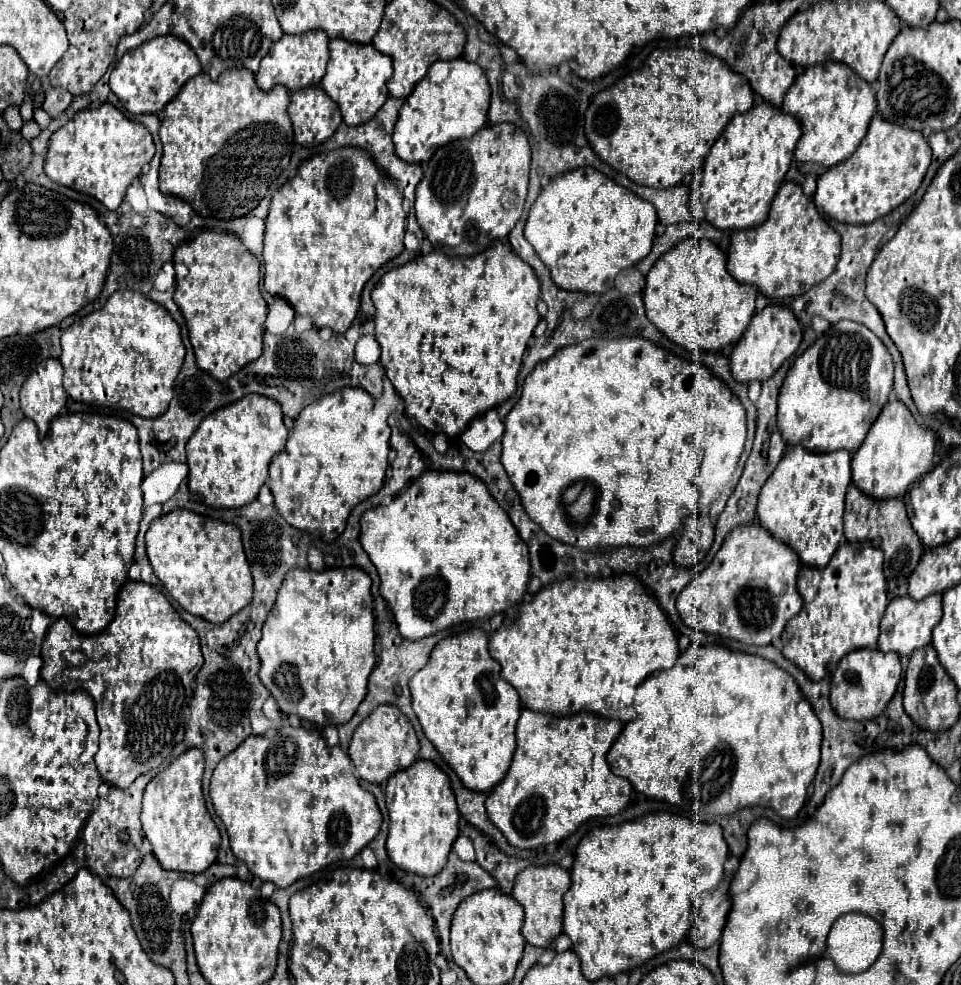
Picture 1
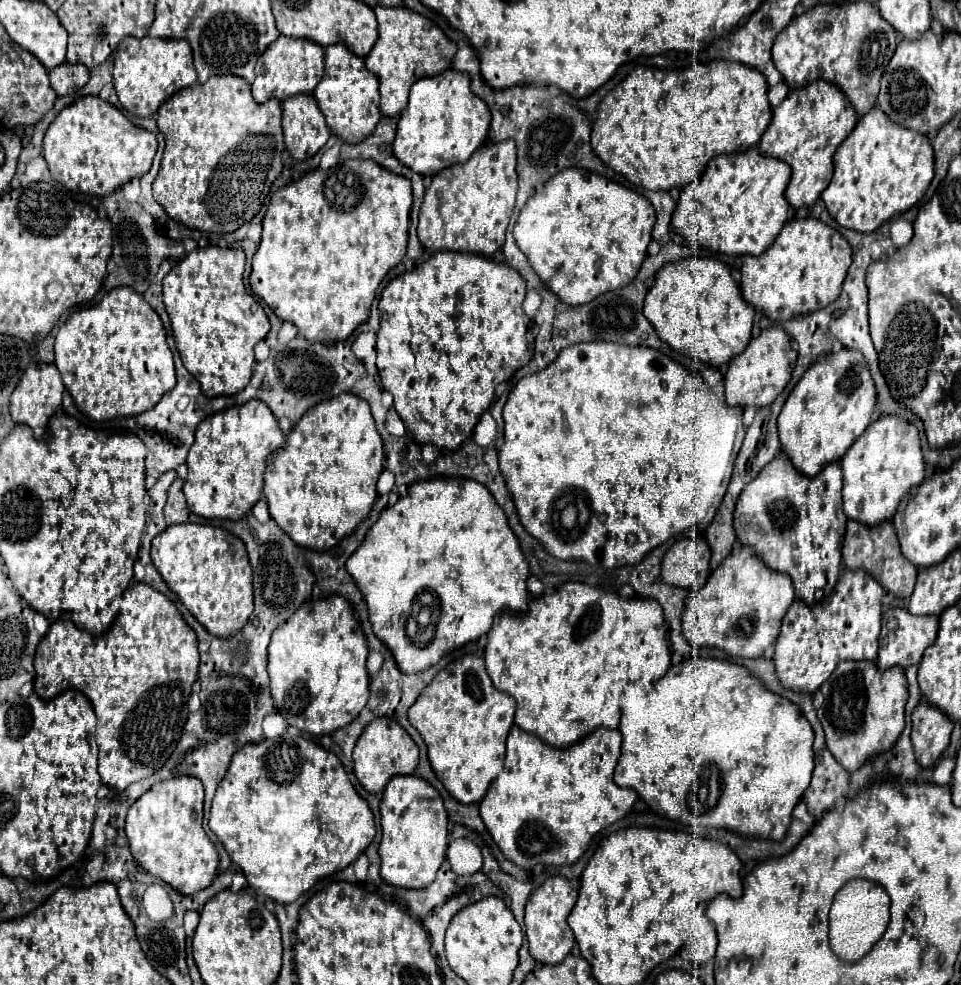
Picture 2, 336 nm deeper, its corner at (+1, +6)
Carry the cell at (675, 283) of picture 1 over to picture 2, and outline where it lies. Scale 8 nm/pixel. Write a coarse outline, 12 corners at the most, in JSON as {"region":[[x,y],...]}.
{"region":[[664,264],[644,316],[674,350],[720,366],[754,308],[729,266]]}

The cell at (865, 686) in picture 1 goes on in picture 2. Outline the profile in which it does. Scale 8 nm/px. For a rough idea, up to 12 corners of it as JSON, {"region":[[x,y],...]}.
{"region":[[844,660],[820,690],[848,772],[904,730],[900,666]]}

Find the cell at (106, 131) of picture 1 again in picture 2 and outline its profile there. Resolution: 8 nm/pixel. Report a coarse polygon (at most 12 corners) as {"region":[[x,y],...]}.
{"region":[[98,96],[44,136],[54,180],[108,196],[144,176],[156,136]]}

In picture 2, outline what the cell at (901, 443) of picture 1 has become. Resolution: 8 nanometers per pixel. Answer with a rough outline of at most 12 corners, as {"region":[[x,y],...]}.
{"region":[[886,414],[840,460],[846,516],[892,518],[924,480],[916,426]]}

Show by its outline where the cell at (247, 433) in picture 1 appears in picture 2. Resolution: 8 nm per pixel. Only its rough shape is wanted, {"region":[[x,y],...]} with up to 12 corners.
{"region":[[260,400],[200,422],[184,482],[204,518],[244,518],[282,446]]}

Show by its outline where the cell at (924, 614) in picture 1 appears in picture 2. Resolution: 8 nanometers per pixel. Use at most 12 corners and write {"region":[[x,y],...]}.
{"region":[[882,614],[876,666],[908,668],[934,644],[938,616]]}

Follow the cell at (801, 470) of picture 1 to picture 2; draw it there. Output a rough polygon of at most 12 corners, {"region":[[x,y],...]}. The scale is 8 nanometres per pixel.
{"region":[[786,456],[736,502],[736,536],[796,598],[828,598],[844,526],[842,468]]}

